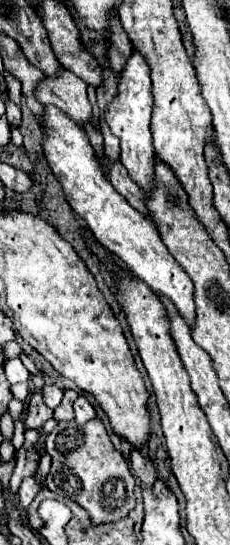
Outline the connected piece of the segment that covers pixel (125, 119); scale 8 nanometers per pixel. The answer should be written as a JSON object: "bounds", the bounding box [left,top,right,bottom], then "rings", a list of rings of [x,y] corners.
{"bounds":[105,52,155,190],"rings":[[[139,52],[127,60],[121,78],[119,78],[119,92],[117,98],[105,110],[105,120],[115,136],[121,138],[121,164],[127,168],[131,180],[141,190],[153,190],[153,162],[155,162],[155,148],[153,138],[149,132],[149,120],[153,112],[153,94],[151,94],[151,78],[149,66],[145,64]]]}

